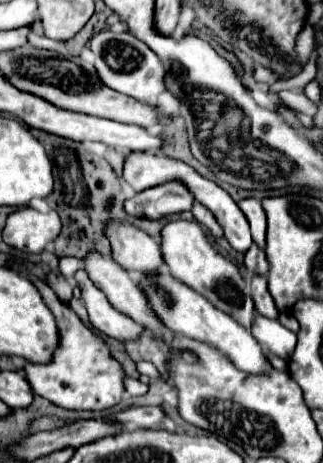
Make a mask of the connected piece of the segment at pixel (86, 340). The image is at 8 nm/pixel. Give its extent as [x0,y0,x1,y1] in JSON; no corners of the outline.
[23,273,125,411]

